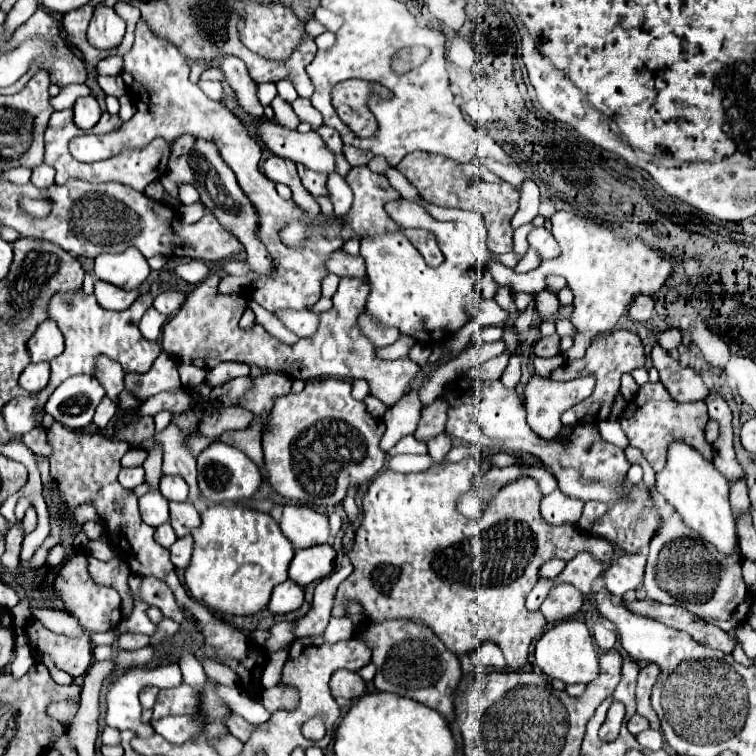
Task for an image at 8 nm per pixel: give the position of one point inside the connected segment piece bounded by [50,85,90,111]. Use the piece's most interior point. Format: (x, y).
(70, 93)

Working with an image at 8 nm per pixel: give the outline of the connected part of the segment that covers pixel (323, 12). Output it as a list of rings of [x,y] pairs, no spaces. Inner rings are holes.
[[[322,7],[316,9],[314,17],[316,17],[316,21],[320,21],[332,33],[336,33],[340,29],[340,25],[342,25],[342,17],[340,15],[336,15],[336,13],[328,11],[328,9],[322,9]]]

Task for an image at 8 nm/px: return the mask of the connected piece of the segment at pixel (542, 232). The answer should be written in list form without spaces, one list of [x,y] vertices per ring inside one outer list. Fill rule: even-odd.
[[[538,227],[538,229],[532,229],[530,235],[528,235],[528,243],[530,247],[540,253],[542,259],[552,259],[556,255],[560,255],[560,247],[556,243],[556,239],[552,237],[550,231],[546,231],[544,227]]]

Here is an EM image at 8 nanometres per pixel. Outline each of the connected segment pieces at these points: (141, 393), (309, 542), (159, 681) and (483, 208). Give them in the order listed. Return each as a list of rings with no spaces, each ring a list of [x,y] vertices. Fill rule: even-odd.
[[[164,351],[156,357],[154,367],[144,373],[144,375],[126,375],[124,377],[124,387],[144,403],[148,397],[158,395],[162,391],[176,391],[182,387],[176,361],[168,357]]]
[[[286,505],[280,519],[280,529],[296,549],[306,549],[332,541],[328,517],[316,513],[306,505]]]
[[[172,664],[163,667],[136,667],[136,669],[128,669],[122,671],[118,675],[112,677],[106,701],[108,701],[108,711],[106,711],[106,725],[108,727],[116,727],[120,731],[130,729],[134,731],[138,737],[152,737],[156,731],[152,727],[152,723],[142,723],[142,713],[140,713],[140,701],[138,701],[138,693],[142,687],[146,685],[156,685],[156,687],[176,687],[182,683],[183,678],[178,664]]]
[[[422,151],[408,153],[398,163],[398,171],[418,189],[420,197],[426,199],[428,203],[480,213],[488,227],[488,249],[490,251],[494,251],[494,253],[512,253],[514,251],[510,219],[518,211],[520,195],[510,183],[502,181],[498,175],[494,175],[492,171],[488,171],[482,165],[476,165],[476,163],[462,165],[462,163],[456,163],[442,155],[432,155],[432,153],[422,153]]]

